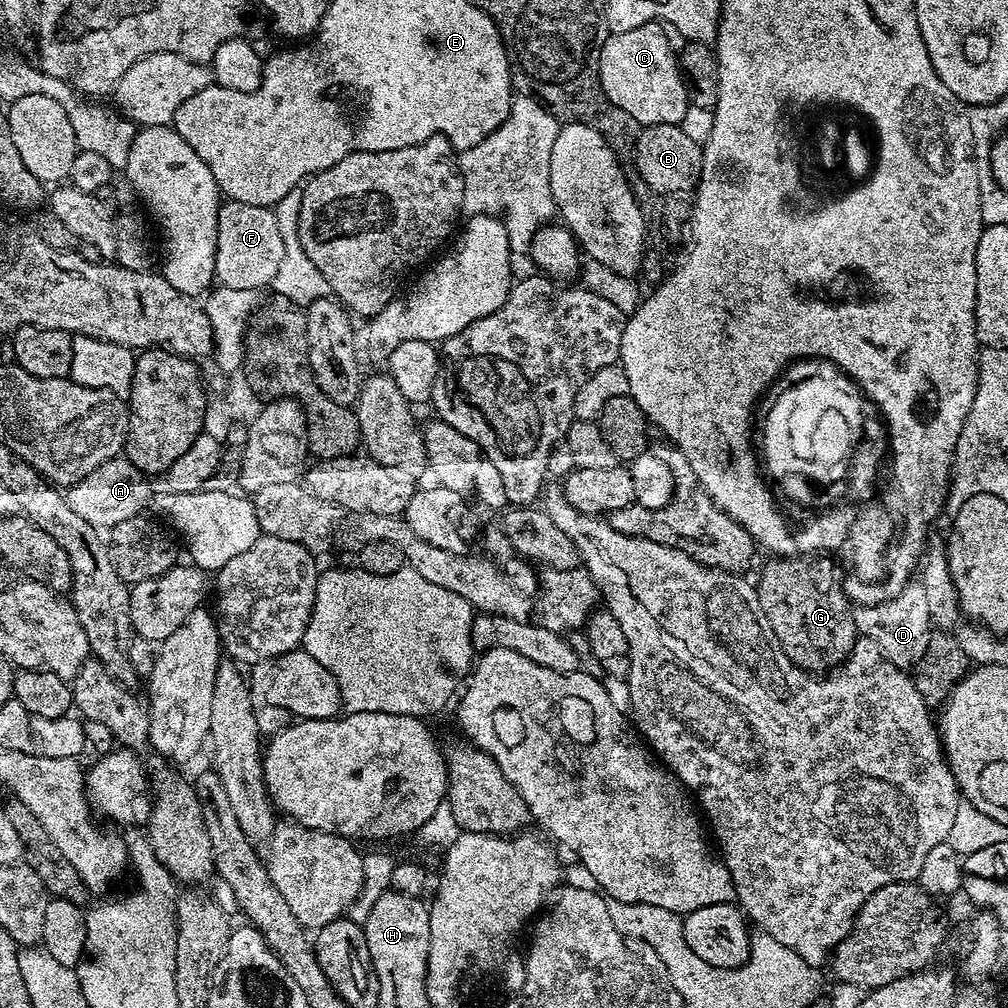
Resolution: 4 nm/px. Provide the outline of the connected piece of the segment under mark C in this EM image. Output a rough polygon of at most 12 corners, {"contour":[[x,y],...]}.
{"contour":[[659,27],[617,31],[598,87],[637,125],[680,124],[680,64]]}

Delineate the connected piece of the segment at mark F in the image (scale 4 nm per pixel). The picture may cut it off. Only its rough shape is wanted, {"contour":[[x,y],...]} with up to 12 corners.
{"contour":[[225,199],[216,280],[267,289],[284,257],[272,208]]}

